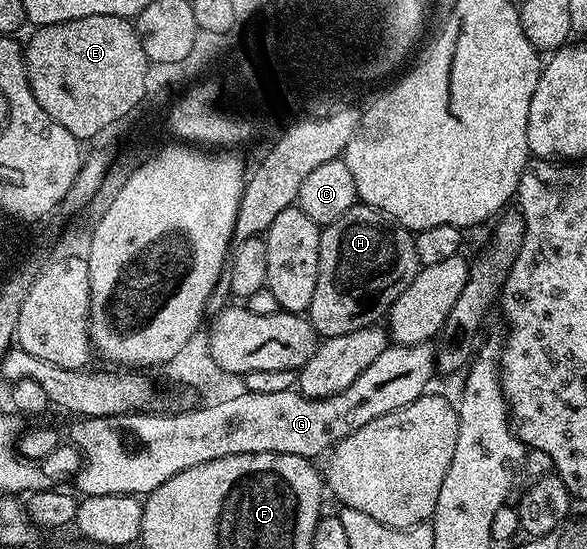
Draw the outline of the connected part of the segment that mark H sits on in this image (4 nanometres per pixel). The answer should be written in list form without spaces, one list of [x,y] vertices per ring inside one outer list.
[[[357,204],[320,232],[316,291],[308,320],[319,338],[377,325],[419,271],[414,233],[371,205]]]

